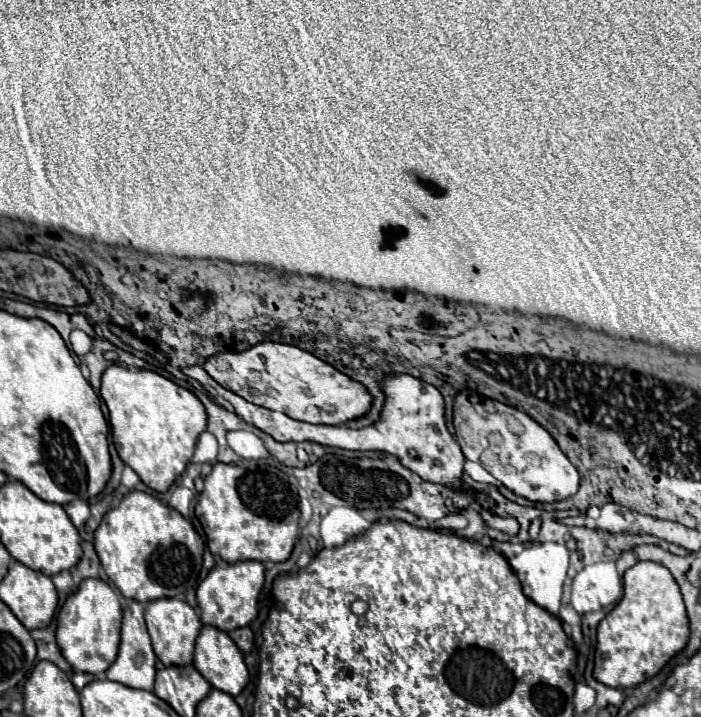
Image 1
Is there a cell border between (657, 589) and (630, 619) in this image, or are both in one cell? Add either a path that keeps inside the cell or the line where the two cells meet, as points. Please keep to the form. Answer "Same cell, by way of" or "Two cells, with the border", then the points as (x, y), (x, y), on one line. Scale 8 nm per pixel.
Same cell, by way of (650, 590), (637, 618)

